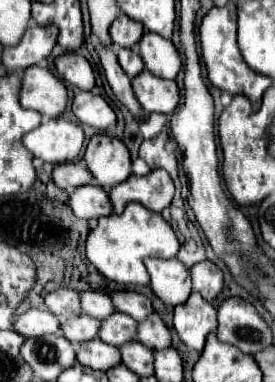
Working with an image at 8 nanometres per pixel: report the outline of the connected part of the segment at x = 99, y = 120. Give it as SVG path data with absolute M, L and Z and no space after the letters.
M77 92L73 98L73 114L79 118L81 124L93 126L97 130L107 130L115 124L113 108L101 98L91 92Z

